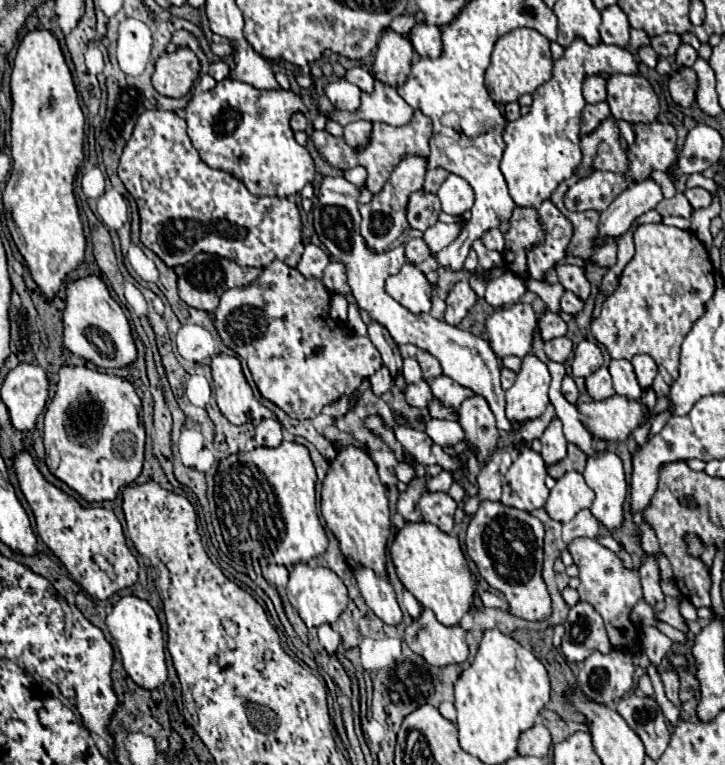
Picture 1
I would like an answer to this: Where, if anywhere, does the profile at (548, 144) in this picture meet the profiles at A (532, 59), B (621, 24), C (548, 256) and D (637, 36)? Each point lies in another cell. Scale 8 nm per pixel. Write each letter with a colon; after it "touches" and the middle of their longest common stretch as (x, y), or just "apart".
A: touches (545, 81)
B: touches (613, 45)
C: touches (543, 201)
D: touches (630, 51)

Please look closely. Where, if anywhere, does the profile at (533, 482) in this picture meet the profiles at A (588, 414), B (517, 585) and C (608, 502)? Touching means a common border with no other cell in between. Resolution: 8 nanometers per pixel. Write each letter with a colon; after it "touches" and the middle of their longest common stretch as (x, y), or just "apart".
A: apart
B: touches (514, 507)
C: apart

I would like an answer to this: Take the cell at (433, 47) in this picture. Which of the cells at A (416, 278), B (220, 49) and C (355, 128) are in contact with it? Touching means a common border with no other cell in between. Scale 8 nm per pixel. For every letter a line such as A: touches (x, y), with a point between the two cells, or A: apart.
A: apart
B: apart
C: apart

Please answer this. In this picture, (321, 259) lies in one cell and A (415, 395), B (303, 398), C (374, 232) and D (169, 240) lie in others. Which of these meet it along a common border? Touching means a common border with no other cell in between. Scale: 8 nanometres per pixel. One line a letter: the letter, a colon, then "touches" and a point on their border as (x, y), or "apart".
A: apart
B: touches (306, 277)
C: apart
D: touches (300, 255)

